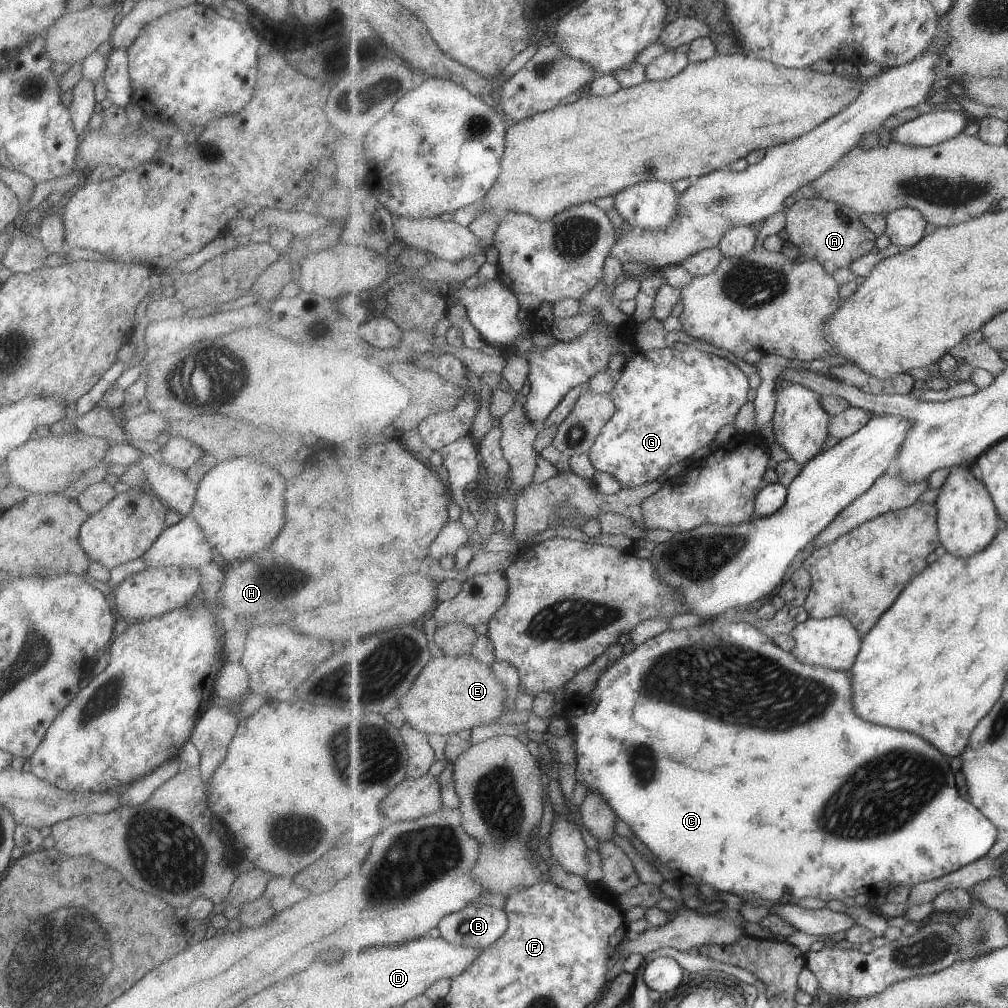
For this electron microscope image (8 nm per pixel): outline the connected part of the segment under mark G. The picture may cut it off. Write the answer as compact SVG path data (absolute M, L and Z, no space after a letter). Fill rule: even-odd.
M673 347L638 350L629 362L625 362L621 373L615 389L610 393L616 400L616 414L607 422L588 455L596 471L611 474L622 482L624 488L636 488L657 480L673 464L713 443L720 431L734 422L737 412L748 402L751 388L749 376L739 366L691 347L685 352Z

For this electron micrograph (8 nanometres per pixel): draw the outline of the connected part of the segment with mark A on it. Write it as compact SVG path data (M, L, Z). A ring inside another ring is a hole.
M815 197L801 199L790 206L786 217L789 241L801 252L796 260L818 259L831 274L835 269L848 267L856 258L871 253L878 245L877 234L864 224L861 215L833 201Z

